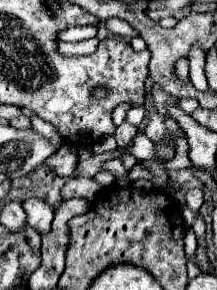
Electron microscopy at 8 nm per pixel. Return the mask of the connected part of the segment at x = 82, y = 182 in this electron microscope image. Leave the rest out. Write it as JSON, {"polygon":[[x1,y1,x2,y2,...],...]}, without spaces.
{"polygon":[[73,178,61,188,61,200,67,198,87,198,93,202,93,196,97,196,101,186,93,178]]}

